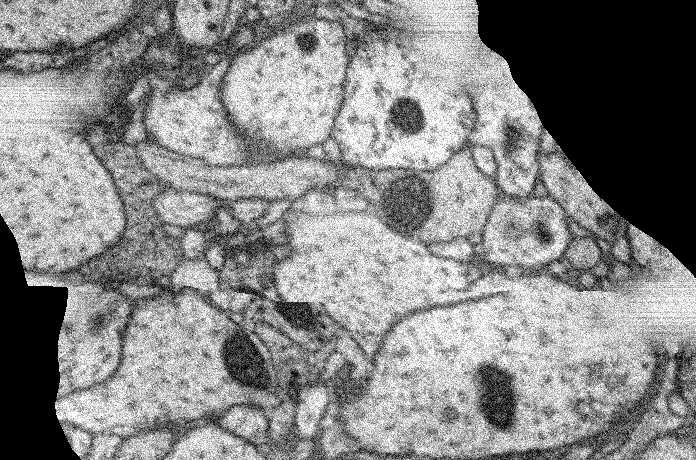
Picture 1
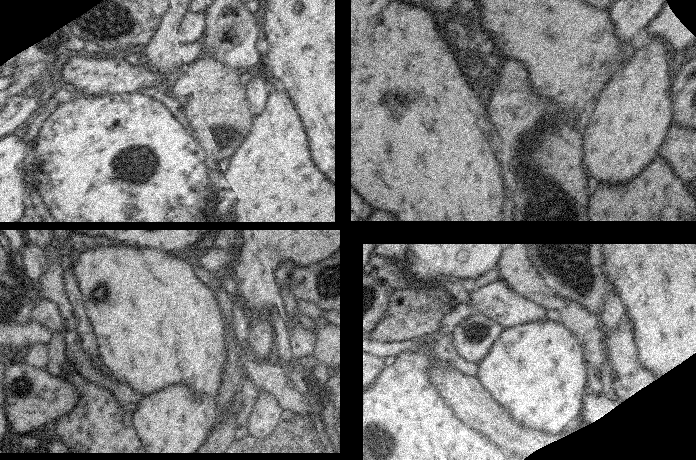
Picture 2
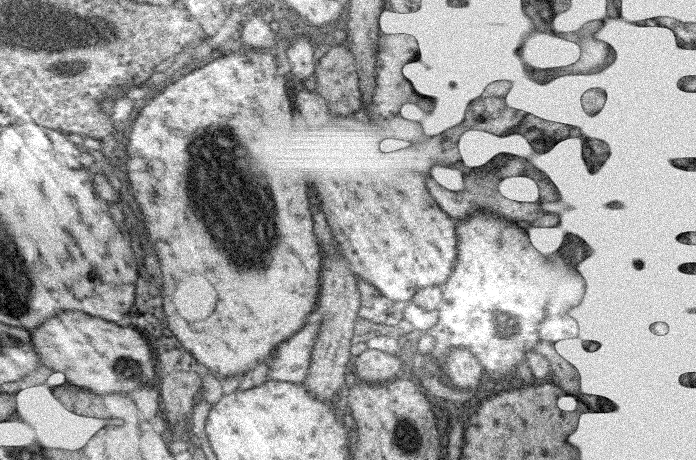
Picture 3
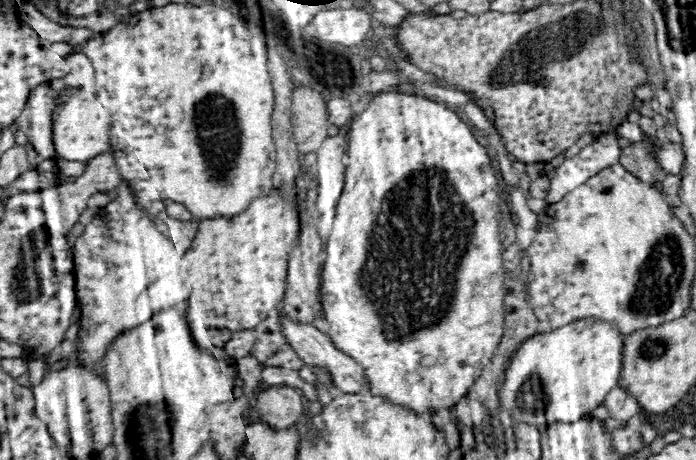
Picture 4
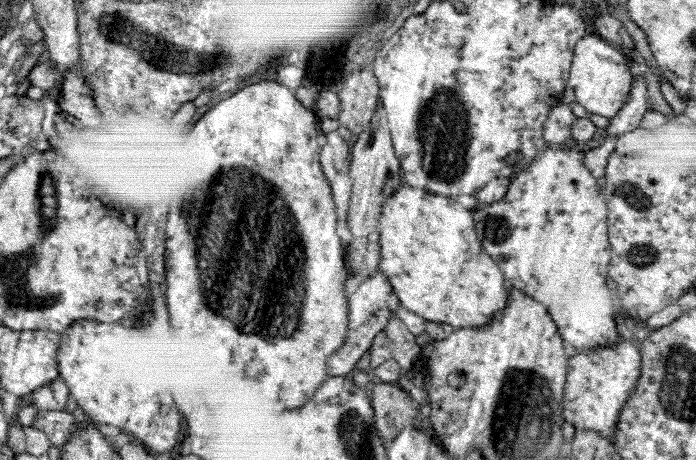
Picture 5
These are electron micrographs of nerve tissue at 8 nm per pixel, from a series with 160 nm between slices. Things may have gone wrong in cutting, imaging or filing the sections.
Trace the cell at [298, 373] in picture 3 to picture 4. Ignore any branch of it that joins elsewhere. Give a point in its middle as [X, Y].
[318, 349]

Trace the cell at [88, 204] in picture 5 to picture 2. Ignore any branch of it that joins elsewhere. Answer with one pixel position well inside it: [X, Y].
[539, 22]

